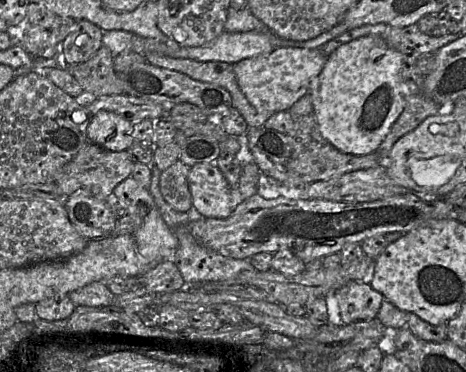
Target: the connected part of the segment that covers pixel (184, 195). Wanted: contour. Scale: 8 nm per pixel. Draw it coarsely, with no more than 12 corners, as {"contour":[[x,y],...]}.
{"contour":[[178,160],[160,176],[163,198],[179,212],[193,205],[190,166]]}

